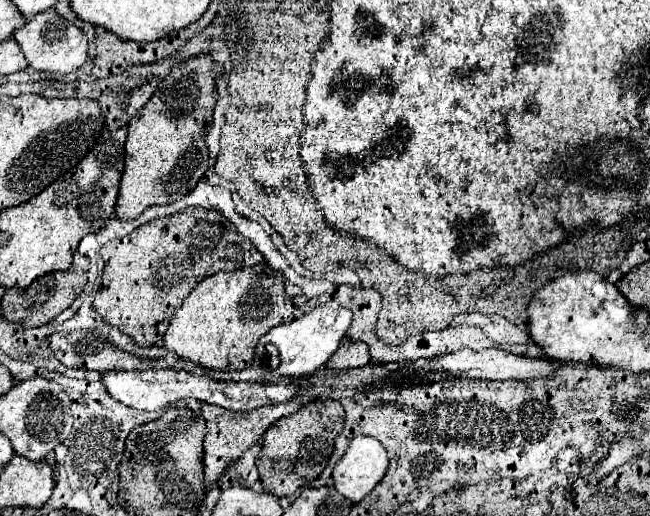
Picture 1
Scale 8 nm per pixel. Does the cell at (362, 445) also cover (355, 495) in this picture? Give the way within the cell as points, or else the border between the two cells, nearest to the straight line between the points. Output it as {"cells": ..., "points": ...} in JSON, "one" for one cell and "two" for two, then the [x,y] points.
{"cells":"one","points":[[355,488]]}

